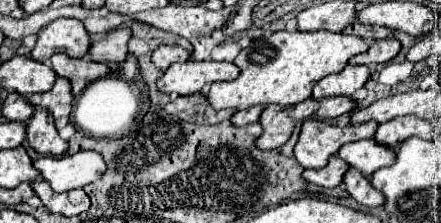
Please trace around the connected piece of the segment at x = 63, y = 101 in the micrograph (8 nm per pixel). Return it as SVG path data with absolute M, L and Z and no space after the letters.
M57 78L55 84L53 84L53 88L49 92L29 96L29 104L47 108L53 114L57 130L61 130L63 126L67 126L69 112L71 112L71 102L73 102L71 84L65 78Z

